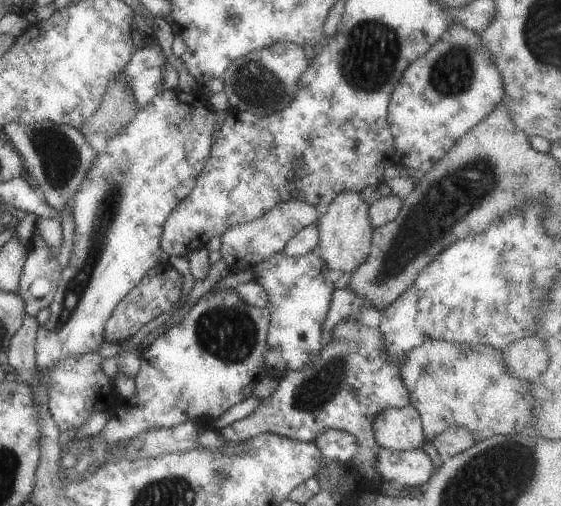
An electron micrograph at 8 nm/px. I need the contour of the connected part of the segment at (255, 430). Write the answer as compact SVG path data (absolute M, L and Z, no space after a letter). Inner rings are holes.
M348 317L336 323L330 341L312 357L308 367L278 375L278 387L274 392L261 399L249 415L220 428L220 435L228 441L238 442L268 433L307 443L314 442L316 435L326 429L339 430L352 435L357 443L356 453L347 463L358 469L364 482L377 481L374 451L378 445L372 436L372 421L384 409L410 405L410 397L399 379L396 363L384 353L380 333L367 326L365 318Z

